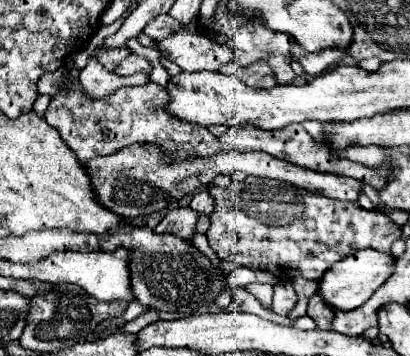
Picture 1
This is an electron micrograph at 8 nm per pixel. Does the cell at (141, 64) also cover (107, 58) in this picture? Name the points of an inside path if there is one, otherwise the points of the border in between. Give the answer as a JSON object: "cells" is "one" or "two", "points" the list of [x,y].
{"cells":"two","points":[[115,73],[115,70],[119,68],[119,66],[123,64],[123,62],[128,57],[131,57],[133,54]]}

